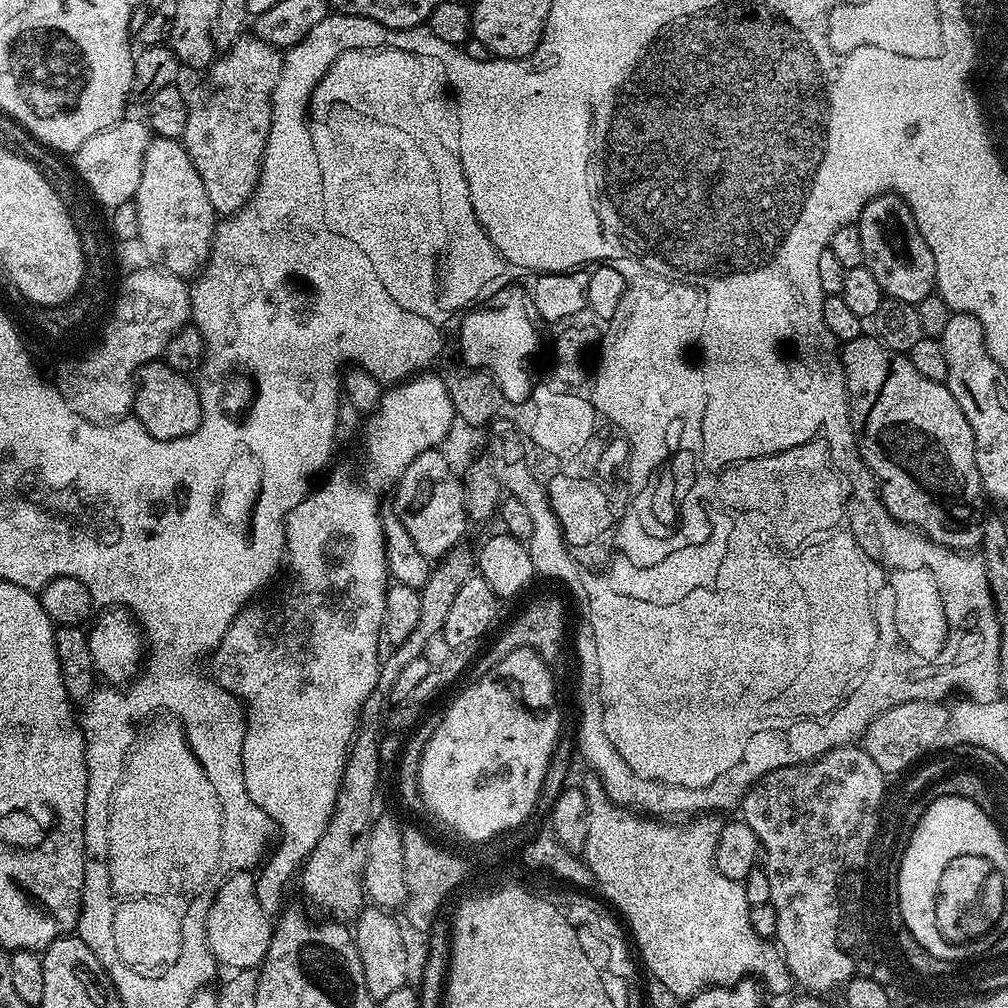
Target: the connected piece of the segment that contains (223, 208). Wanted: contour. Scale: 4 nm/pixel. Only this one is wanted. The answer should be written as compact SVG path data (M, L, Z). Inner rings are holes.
M245 34L213 59L206 72L208 77L192 93L187 93L188 113L182 143L194 162L194 170L198 170L198 178L202 178L202 186L206 186L210 206L214 206L218 214L237 212L256 192L260 162L272 125L272 95L280 81L283 65L281 49L260 40L255 34Z

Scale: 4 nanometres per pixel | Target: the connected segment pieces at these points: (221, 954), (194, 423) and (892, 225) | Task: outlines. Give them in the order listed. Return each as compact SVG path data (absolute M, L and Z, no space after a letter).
M244 869L228 876L217 888L216 896L212 900L210 910L207 912L207 945L210 946L212 956L215 957L221 967L226 966L228 970L233 971L256 968L263 963L269 950L273 927L271 917L267 916L265 911L262 910L262 906L259 905L255 875Z
M163 359L150 360L140 369L132 412L143 428L159 440L189 436L204 419L195 383L185 373L173 370Z
M881 194L862 210L858 221L862 234L863 267L874 274L885 297L917 305L922 298L933 295L936 286L936 263L926 238L916 225L912 207L900 196Z

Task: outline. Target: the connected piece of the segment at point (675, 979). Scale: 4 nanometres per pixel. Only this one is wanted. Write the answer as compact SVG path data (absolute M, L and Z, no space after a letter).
M588 774L582 787L588 799L588 829L582 859L594 874L595 887L624 915L623 923L626 928L628 923L627 931L630 936L632 931L631 939L634 944L636 939L640 947L639 963L648 967L651 979L662 982L682 1002L707 988L736 984L745 978L759 978L763 987L776 996L784 996L794 988L779 947L766 942L750 922L752 910L743 883L726 878L718 870L716 847L725 826L719 815L696 814L683 822L661 822L613 802L595 774Z

